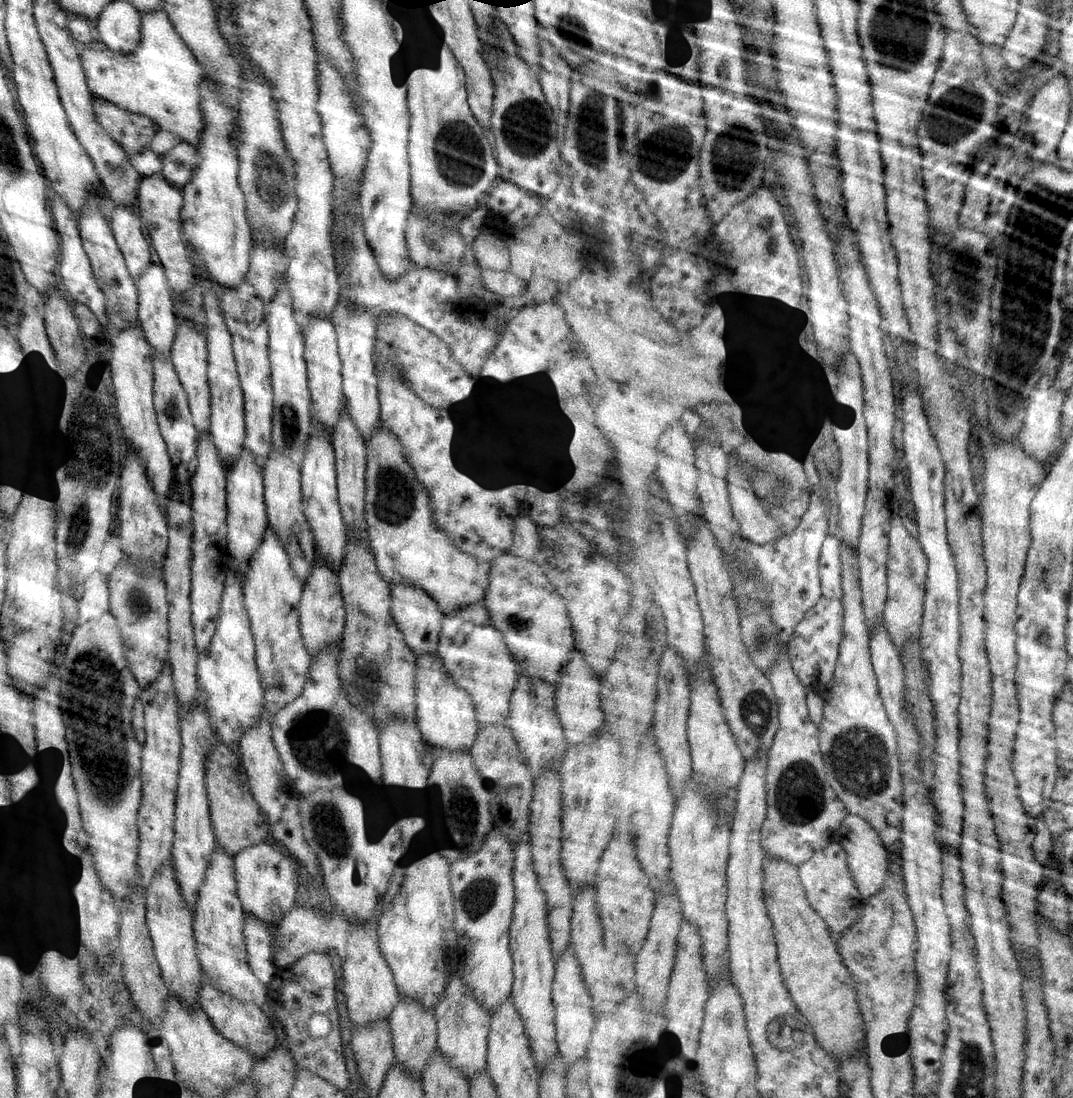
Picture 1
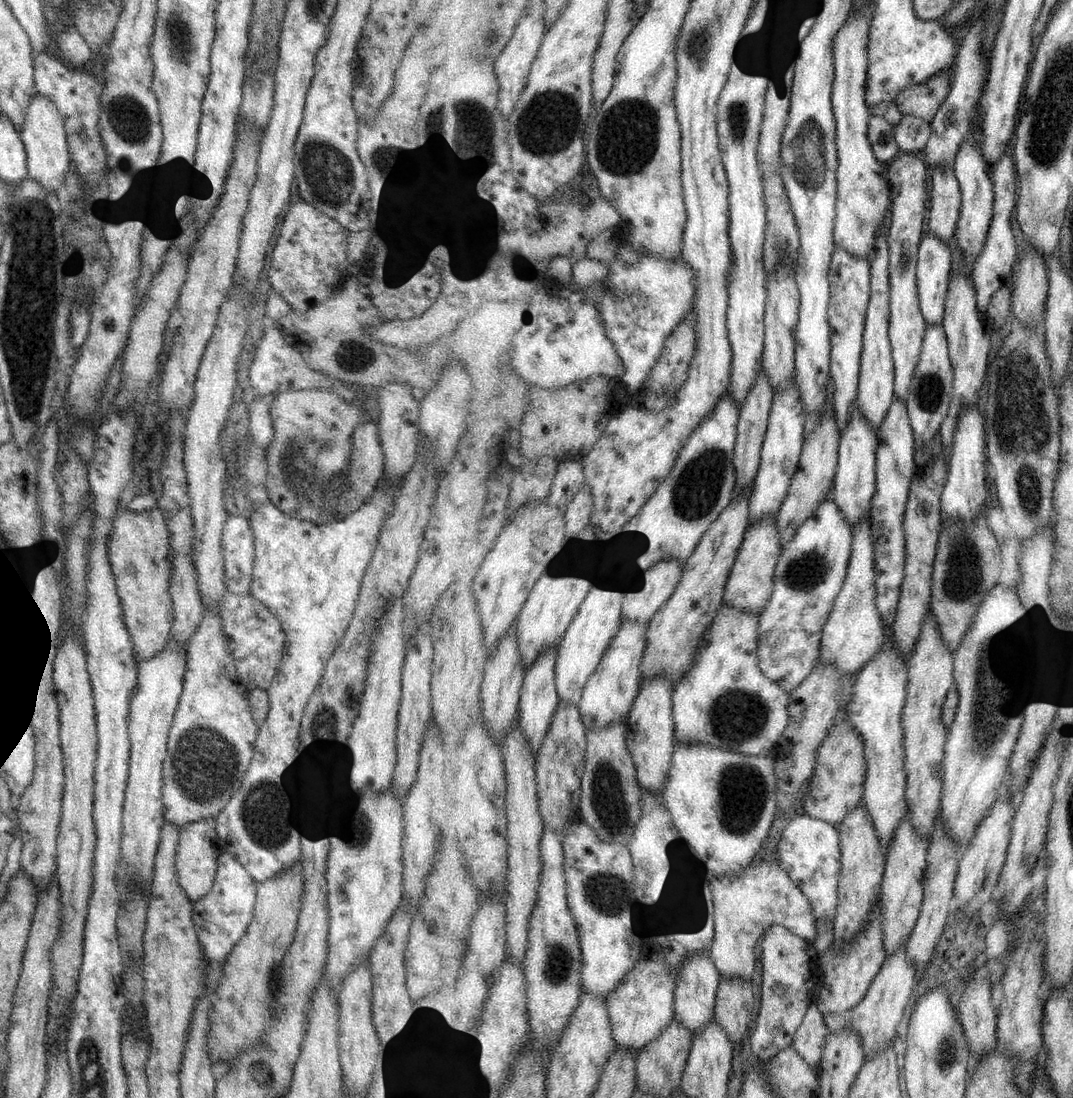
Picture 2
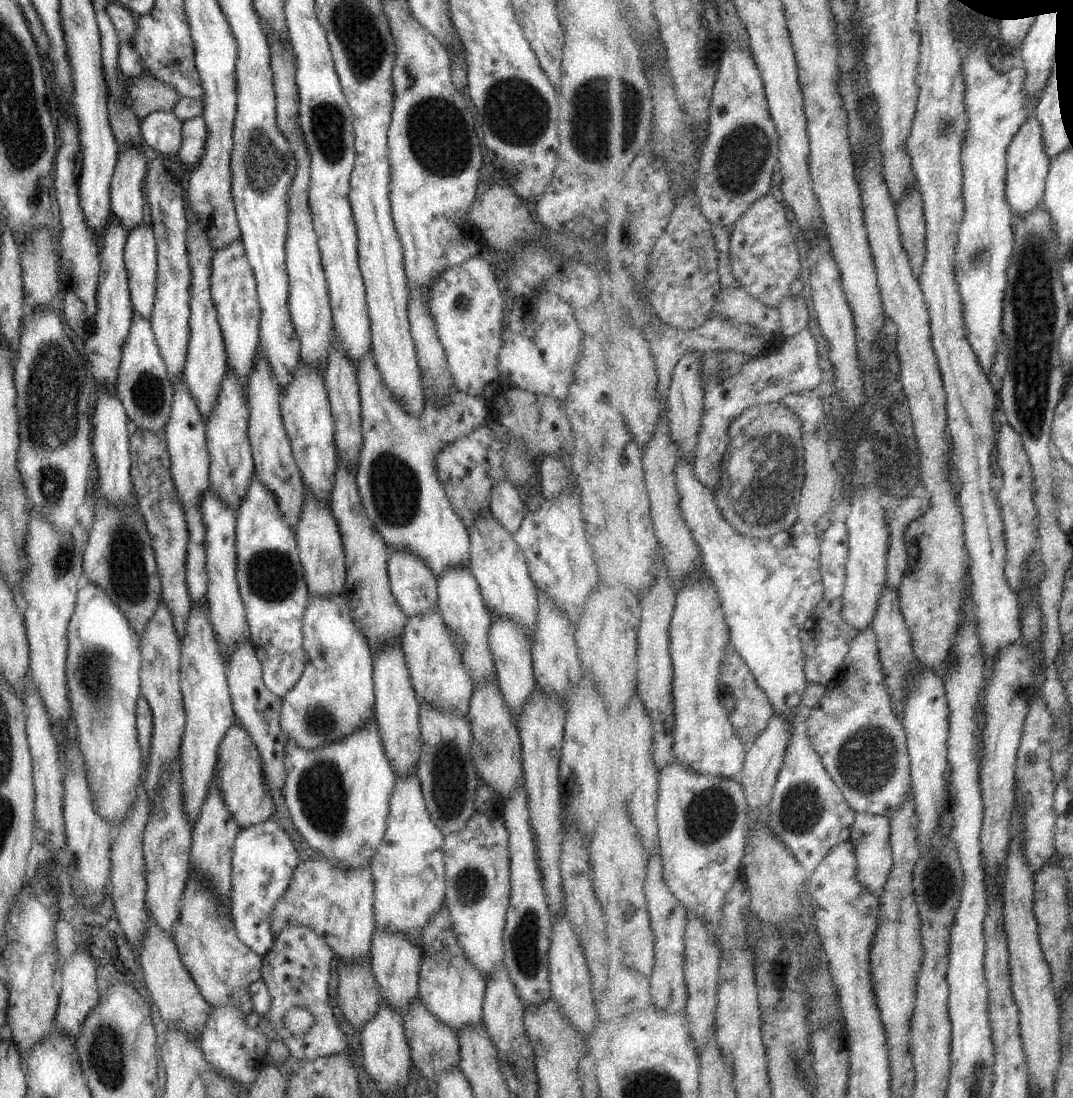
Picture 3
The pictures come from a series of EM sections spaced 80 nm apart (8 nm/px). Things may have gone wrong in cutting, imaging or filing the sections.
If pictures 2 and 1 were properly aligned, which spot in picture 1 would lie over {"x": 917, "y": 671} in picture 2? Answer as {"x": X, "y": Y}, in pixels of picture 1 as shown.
{"x": 172, "y": 692}

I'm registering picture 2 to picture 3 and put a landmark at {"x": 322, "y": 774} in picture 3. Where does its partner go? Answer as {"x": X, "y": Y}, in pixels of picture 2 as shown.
{"x": 737, "y": 769}

